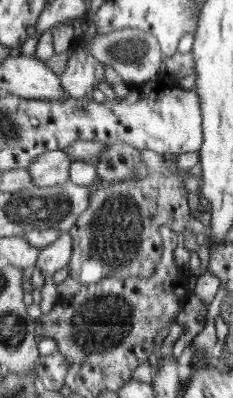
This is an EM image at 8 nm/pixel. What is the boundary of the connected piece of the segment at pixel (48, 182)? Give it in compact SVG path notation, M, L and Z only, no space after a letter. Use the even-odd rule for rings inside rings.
M64 150L42 153L34 163L26 167L34 178L35 187L51 187L63 184L70 179L70 169L73 159Z

